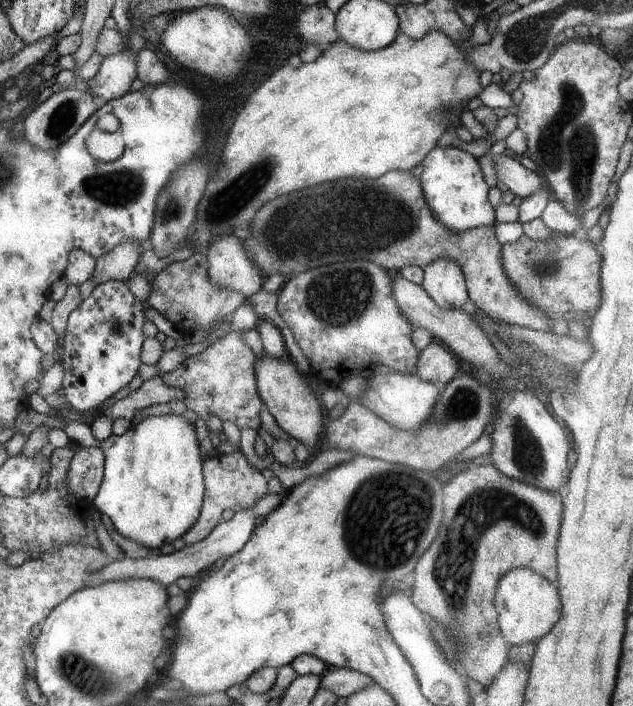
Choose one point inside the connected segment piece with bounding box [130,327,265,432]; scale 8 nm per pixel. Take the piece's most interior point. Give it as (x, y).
(221, 381)

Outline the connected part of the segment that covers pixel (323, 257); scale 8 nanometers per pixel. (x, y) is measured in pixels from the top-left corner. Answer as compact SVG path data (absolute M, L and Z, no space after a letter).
M388 171L377 179L326 181L314 188L272 199L256 211L252 222L246 226L250 236L241 241L247 256L266 278L279 272L287 279L304 270L340 261L372 261L389 272L398 273L404 266L415 264L424 270L434 261L451 259L462 269L469 299L480 311L498 322L551 331L548 327L550 316L524 299L510 282L502 264L502 245L496 238L495 226L451 231L431 215L418 176L412 176L408 171Z

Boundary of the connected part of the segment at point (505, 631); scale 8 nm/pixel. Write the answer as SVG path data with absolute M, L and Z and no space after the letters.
M518 567L502 575L495 594L496 622L503 637L510 646L520 646L532 642L536 644L550 628L558 622L562 612L562 601L556 583L548 582L536 571Z

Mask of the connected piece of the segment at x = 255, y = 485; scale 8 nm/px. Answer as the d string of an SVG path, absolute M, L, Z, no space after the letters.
M241 450L232 454L220 454L212 456L203 463L203 477L205 480L205 493L203 505L198 520L182 536L186 545L193 545L206 538L214 527L220 523L221 514L226 509L234 512L249 509L267 494L268 482L259 470L250 466L247 458Z

